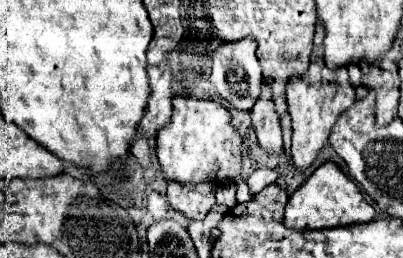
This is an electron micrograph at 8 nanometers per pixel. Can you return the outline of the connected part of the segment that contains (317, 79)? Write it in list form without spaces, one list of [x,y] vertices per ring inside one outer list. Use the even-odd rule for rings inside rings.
[[[318,20],[316,36],[314,36],[314,50],[310,56],[310,68],[302,76],[292,76],[286,88],[288,114],[292,118],[292,130],[294,130],[292,132],[292,158],[298,170],[306,170],[314,162],[322,144],[328,142],[332,124],[356,100],[356,88],[351,83],[347,69],[331,71],[326,68],[322,42],[324,42],[324,24]]]

